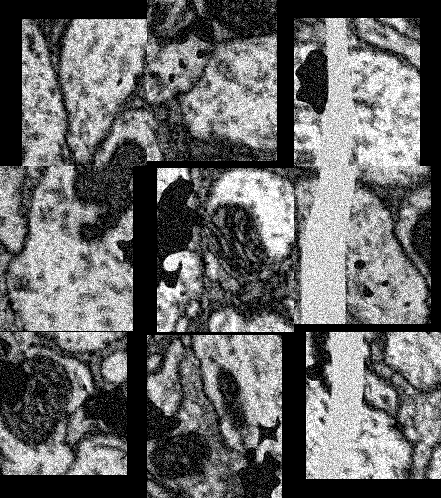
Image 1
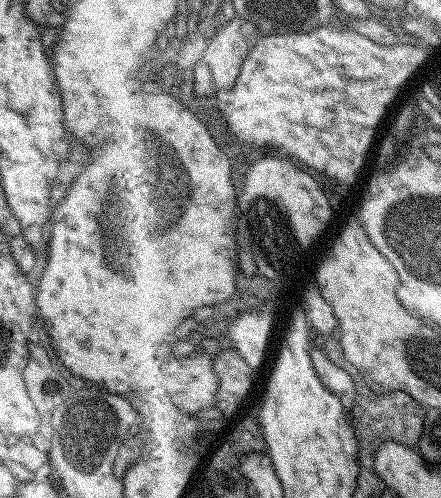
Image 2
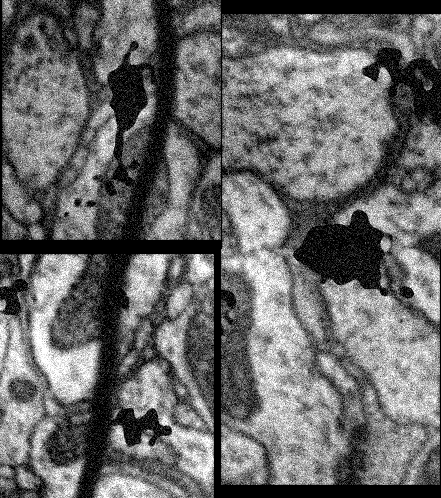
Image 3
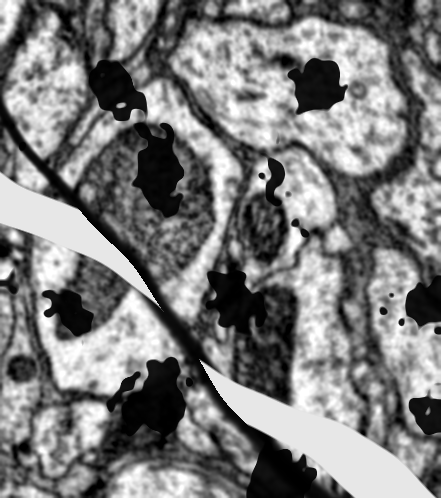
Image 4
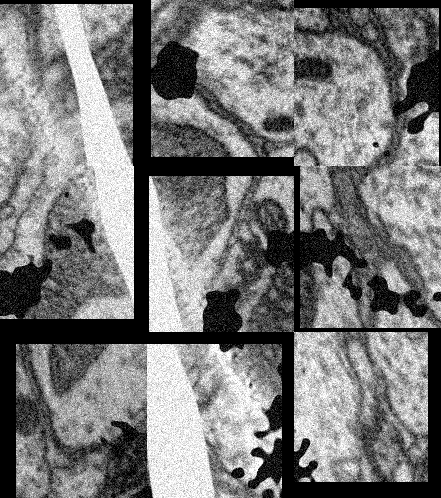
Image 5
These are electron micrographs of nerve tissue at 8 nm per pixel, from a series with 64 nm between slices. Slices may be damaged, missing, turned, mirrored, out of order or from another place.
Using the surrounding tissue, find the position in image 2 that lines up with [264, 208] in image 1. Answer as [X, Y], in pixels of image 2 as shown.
[292, 204]

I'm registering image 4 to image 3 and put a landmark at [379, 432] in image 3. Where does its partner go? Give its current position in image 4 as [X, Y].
[397, 445]

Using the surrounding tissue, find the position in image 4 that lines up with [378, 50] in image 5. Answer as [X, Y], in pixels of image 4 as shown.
[366, 32]

